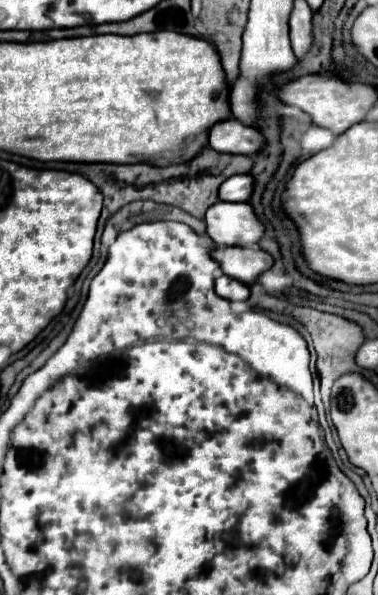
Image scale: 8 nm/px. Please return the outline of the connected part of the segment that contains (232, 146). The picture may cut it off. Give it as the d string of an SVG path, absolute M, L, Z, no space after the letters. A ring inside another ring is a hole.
M223 120L211 126L209 148L213 150L255 156L261 146L263 146L261 134L255 128L243 126L237 120Z

